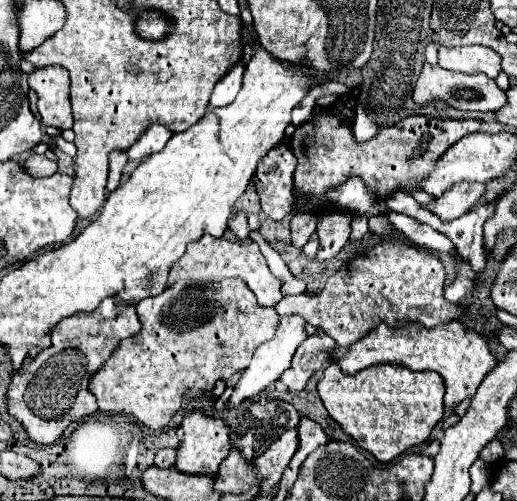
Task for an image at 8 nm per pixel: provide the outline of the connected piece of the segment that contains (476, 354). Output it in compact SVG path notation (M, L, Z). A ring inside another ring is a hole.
M450 321L446 325L438 327L424 327L420 323L408 323L408 325L398 325L398 327L388 327L380 323L376 329L372 329L364 339L358 339L352 347L348 349L332 349L330 359L340 365L344 375L354 375L356 371L362 371L372 365L380 363L396 363L402 367L408 367L410 371L422 371L430 369L440 373L444 379L446 395L444 404L455 407L458 401L472 397L486 377L486 373L496 367L496 357L490 353L488 343L482 335L474 331L466 331L460 321Z

